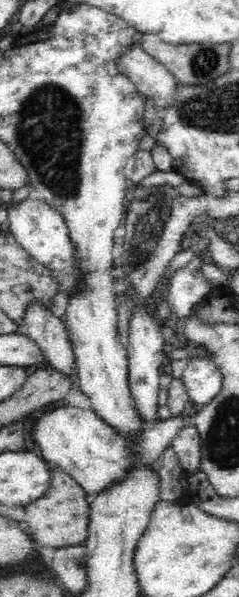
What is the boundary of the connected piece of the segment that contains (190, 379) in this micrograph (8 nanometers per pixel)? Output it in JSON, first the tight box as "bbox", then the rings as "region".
{"bbox":[181,358,223,409],"region":[[[190,358],[181,376],[192,409],[208,404],[223,387],[222,373],[204,358]]]}

